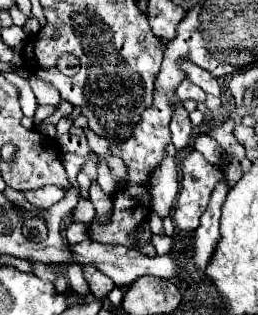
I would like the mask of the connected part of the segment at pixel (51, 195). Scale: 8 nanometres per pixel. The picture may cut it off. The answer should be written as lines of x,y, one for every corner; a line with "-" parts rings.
47,185
47,187
35,189
35,191
25,191
23,195
25,195
25,201
29,201
33,207
41,207
41,209
47,209
63,199
63,191
55,185

